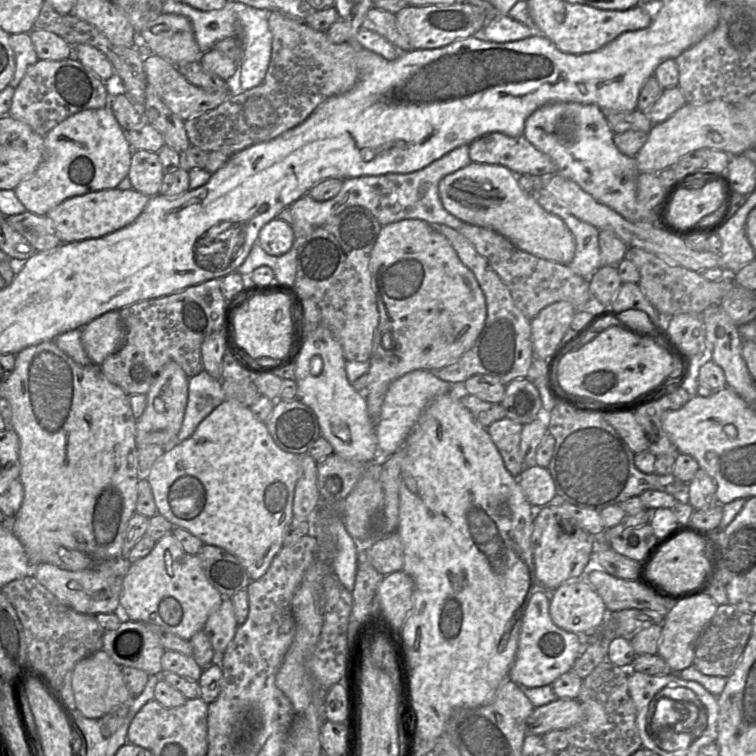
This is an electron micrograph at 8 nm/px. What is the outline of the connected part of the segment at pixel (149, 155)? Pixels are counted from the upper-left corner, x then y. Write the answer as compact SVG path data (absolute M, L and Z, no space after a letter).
M133 150L128 177L132 188L149 197L159 194L165 172L157 152Z

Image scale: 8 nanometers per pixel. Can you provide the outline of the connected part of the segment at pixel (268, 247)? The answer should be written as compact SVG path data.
M275 218L262 227L257 242L269 255L281 256L291 249L294 240L292 226Z

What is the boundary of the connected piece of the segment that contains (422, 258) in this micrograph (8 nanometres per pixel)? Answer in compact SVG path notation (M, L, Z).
M419 219L382 227L371 252L370 271L379 324L369 359L365 398L376 428L390 384L412 371L438 371L457 361L481 334L487 305L474 274L460 260L449 240Z

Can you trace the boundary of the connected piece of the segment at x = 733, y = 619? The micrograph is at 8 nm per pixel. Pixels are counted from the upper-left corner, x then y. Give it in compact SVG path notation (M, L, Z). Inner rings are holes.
M732 604L719 605L696 643L693 661L695 667L706 675L729 677L741 660L750 638L753 616Z

